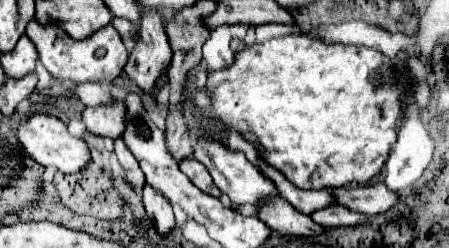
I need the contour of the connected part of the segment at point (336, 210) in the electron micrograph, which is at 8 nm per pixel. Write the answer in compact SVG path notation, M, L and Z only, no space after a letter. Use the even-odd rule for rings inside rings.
M330 205L326 209L318 209L310 217L314 223L322 227L352 227L352 225L362 225L364 221L368 221L366 215L354 213L346 209L344 205Z

